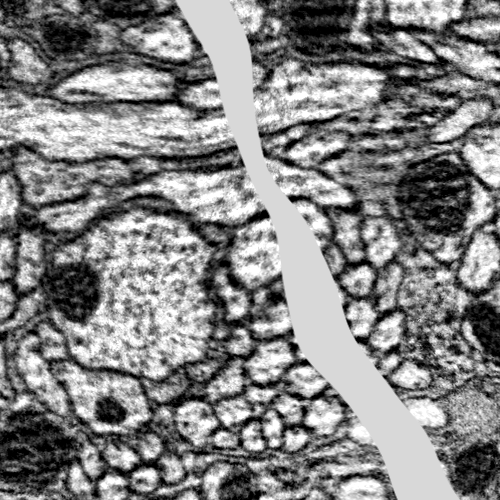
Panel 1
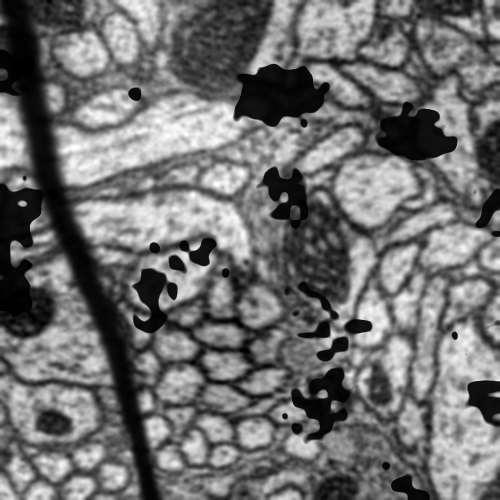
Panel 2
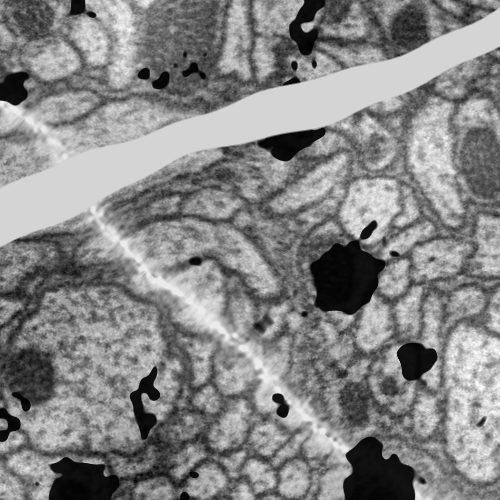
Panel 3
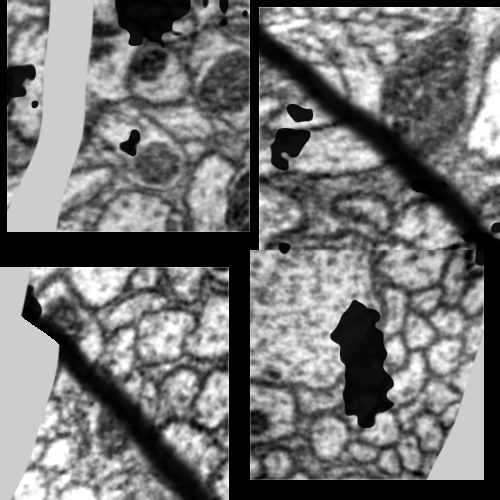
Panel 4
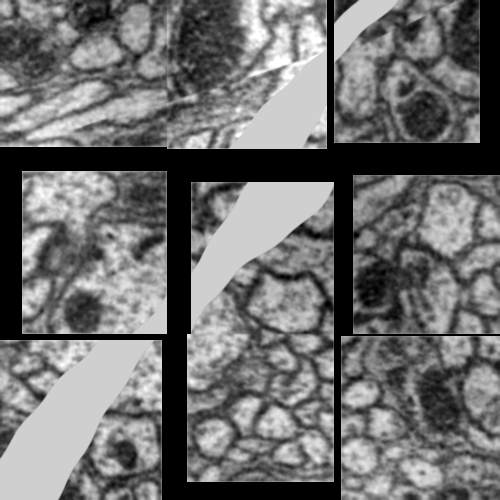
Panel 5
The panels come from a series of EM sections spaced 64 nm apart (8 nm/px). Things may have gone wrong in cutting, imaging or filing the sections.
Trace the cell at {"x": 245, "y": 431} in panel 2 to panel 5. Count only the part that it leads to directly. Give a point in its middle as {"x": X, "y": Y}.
{"x": 359, "y": 456}

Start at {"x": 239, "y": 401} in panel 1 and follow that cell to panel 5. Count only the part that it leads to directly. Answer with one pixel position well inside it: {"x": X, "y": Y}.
{"x": 277, "y": 424}

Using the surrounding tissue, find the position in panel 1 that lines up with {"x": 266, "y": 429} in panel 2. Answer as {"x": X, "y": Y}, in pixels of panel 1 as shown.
{"x": 335, "y": 418}

